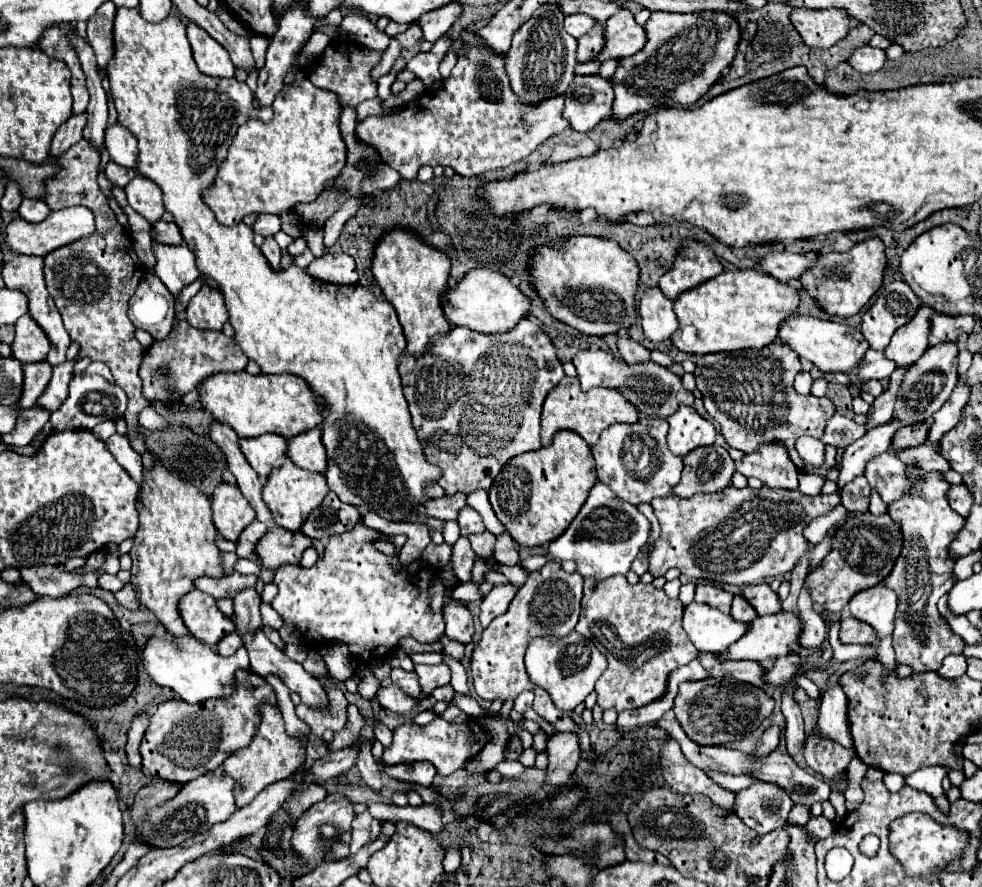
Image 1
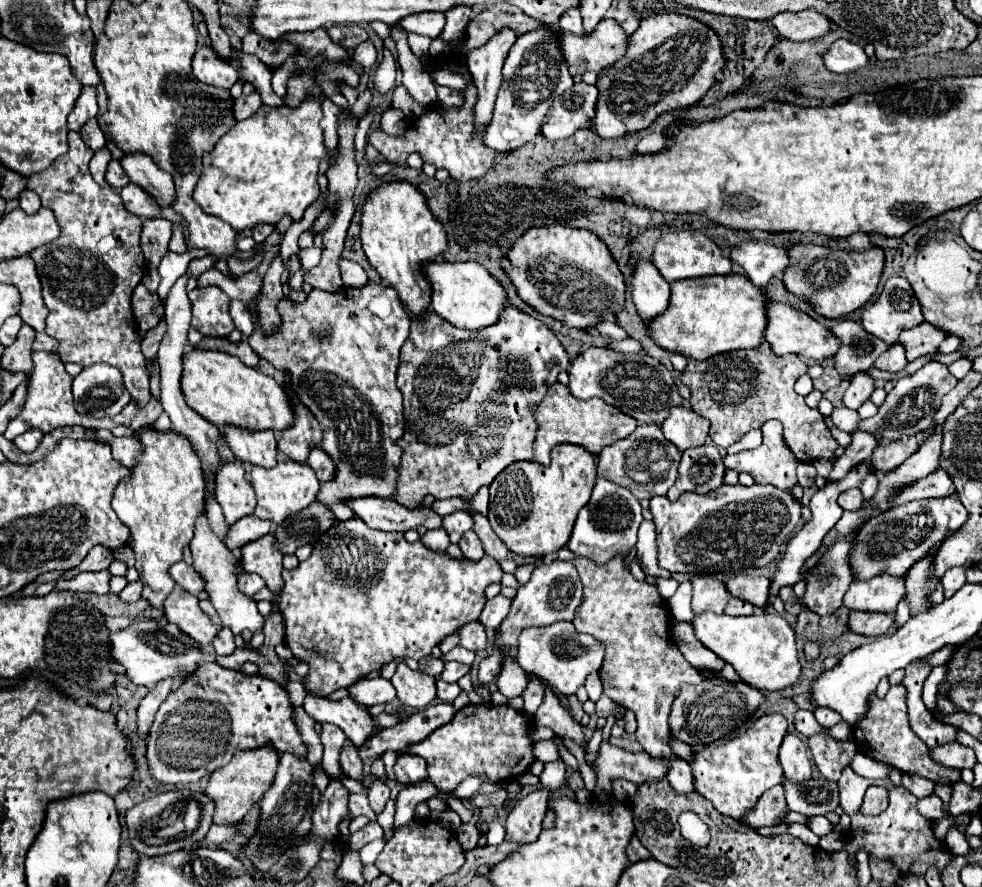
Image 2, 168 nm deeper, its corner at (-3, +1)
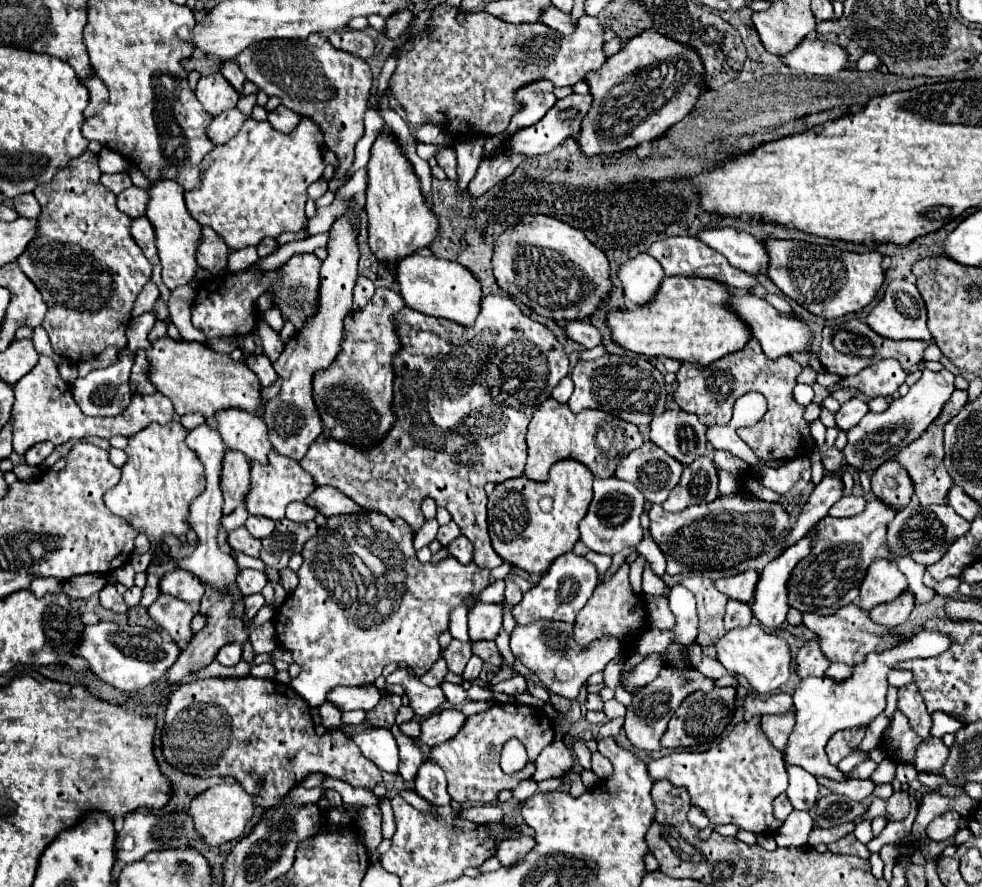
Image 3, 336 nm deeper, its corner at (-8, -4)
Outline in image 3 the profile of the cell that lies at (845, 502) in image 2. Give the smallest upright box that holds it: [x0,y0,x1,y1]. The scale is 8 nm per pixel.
[831,495,865,517]

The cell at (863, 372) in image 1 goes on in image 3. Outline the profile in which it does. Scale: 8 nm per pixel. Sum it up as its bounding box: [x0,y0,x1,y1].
[835,399,869,431]

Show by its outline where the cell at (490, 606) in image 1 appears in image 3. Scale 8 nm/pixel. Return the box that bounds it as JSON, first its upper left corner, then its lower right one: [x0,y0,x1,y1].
[469,603,503,641]

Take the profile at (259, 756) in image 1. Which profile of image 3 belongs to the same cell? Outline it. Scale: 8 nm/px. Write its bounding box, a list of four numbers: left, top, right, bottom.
[187,779,255,847]

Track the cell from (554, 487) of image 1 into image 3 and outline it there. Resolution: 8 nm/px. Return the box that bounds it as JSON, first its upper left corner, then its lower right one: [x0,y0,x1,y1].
[487,459,593,575]

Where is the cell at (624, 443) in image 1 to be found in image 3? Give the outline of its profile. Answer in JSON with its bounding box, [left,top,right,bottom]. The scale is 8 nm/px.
[615,441,683,503]

